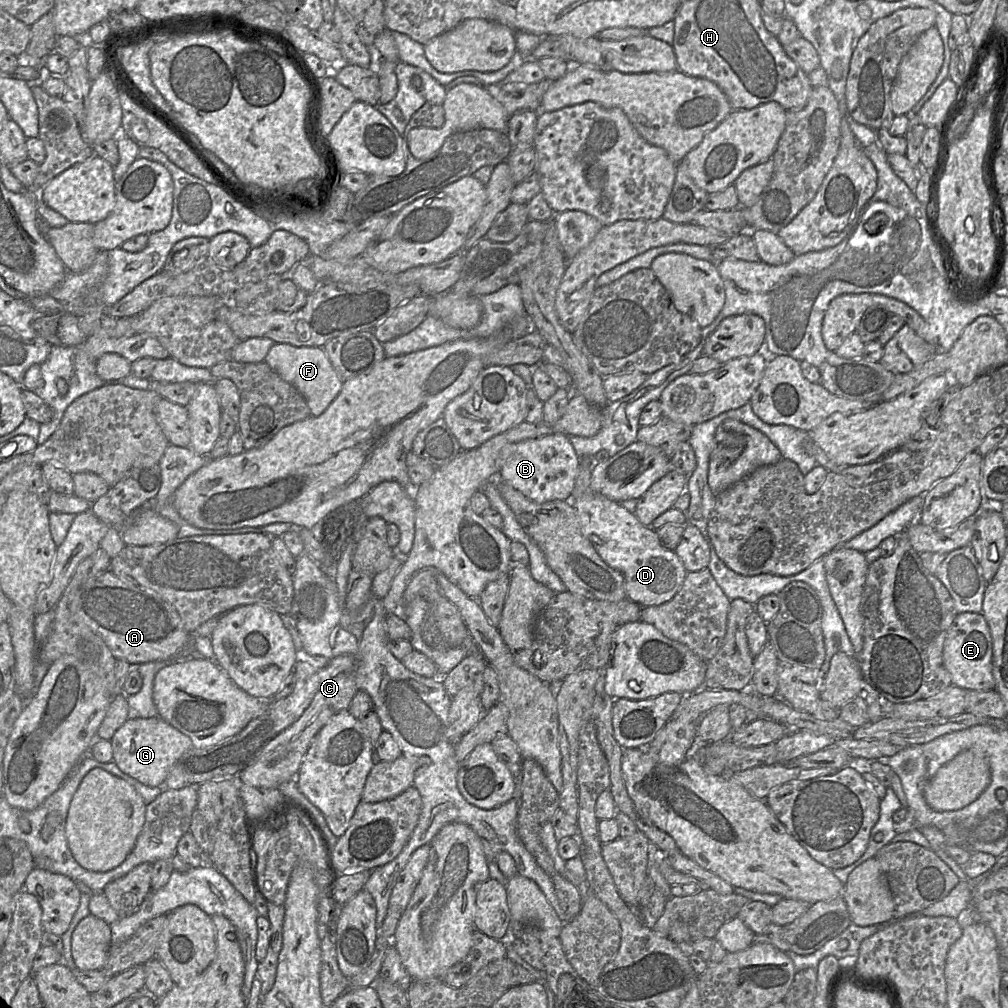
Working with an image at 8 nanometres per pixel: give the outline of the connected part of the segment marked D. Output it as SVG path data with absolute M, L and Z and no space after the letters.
M593 457L579 460L570 502L577 512L583 535L600 558L622 574L628 599L641 607L657 606L670 601L680 590L687 571L676 553L661 546L655 530L642 525L634 513L591 489Z

